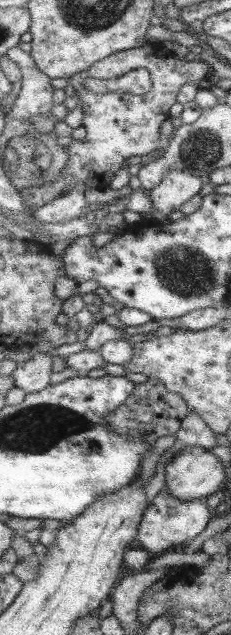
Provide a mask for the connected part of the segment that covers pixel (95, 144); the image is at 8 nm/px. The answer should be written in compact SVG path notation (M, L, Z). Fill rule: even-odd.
M150 43L146 46L129 49L126 51L119 51L106 57L92 66L88 71L71 75L67 81L69 85L75 89L77 97L80 99L82 105L84 105L84 121L82 126L85 129L85 136L82 140L72 140L66 147L68 155L70 155L69 165L65 167L63 175L53 181L53 183L47 183L42 187L30 186L29 189L20 189L20 193L27 201L28 207L30 207L30 213L34 213L47 203L53 202L61 193L64 193L68 187L82 182L86 184L87 189L99 189L104 191L110 187L110 181L114 179L113 175L116 175L122 167L122 162L128 157L144 157L144 155L150 155L154 153L158 147L160 147L160 127L162 123L170 118L170 109L174 103L178 103L178 93L180 89L186 85L186 83L197 83L198 88L206 86L209 82L209 75L212 73L211 65L206 60L196 58L192 61L181 60L172 55L168 57L160 57L156 55L160 46L156 43ZM143 67L150 73L150 79L152 86L150 90L144 95L133 94L118 94L107 93L106 96L102 94L94 94L88 91L85 86L85 81L88 77L95 77L98 79L116 79L126 75L128 71L134 71L134 69L140 69Z

